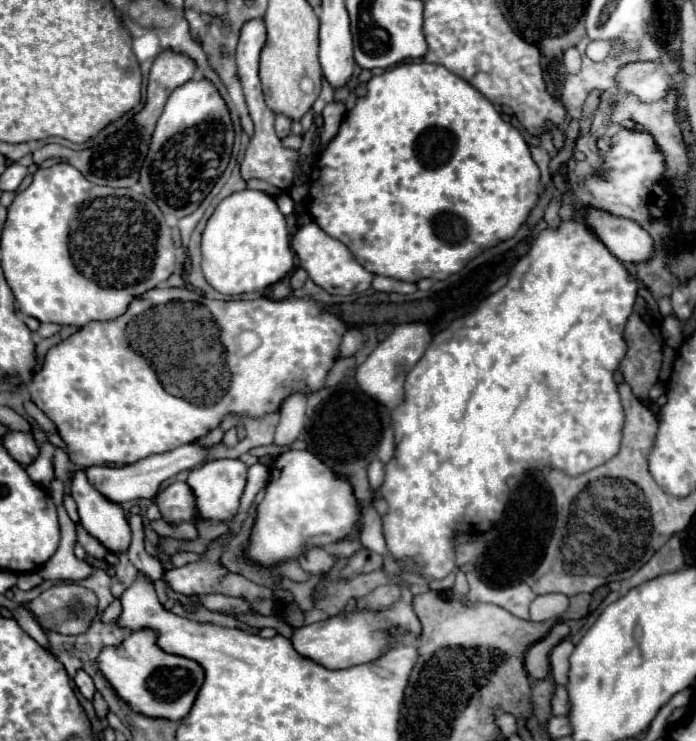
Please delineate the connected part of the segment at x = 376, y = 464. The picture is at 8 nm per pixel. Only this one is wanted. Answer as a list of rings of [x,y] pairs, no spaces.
[[[375,458],[375,460],[369,464],[367,474],[369,474],[369,482],[371,482],[371,486],[373,486],[373,488],[379,488],[381,482],[383,482],[383,462]]]

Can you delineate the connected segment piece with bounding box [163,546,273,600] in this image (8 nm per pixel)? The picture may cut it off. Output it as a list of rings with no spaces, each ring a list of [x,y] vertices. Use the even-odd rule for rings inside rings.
[[[213,546],[207,550],[207,558],[205,560],[199,560],[195,564],[187,564],[183,568],[173,568],[173,570],[167,570],[163,574],[163,580],[171,586],[173,592],[177,594],[183,594],[183,596],[195,596],[195,594],[227,594],[227,596],[241,596],[241,598],[247,598],[247,600],[261,600],[261,598],[271,598],[273,592],[269,588],[263,588],[263,586],[257,586],[249,580],[245,580],[243,576],[237,576],[237,574],[229,574],[225,568],[219,566],[219,556],[221,556],[221,550],[219,546]]]

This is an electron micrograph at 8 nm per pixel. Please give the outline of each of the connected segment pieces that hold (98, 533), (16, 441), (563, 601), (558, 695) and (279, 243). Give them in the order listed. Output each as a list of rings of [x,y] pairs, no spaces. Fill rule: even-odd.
[[[79,470],[73,478],[71,496],[77,502],[81,526],[99,540],[109,552],[115,552],[115,554],[127,552],[132,532],[121,506],[103,498],[87,482],[87,476],[83,470]],[[113,543],[117,543],[117,550],[113,550]]]
[[[7,432],[1,438],[1,444],[9,452],[9,456],[15,458],[23,466],[31,464],[35,460],[35,456],[39,454],[39,446],[35,444],[33,436],[29,436],[27,432]]]
[[[545,594],[537,596],[531,604],[531,620],[543,622],[551,618],[559,618],[569,606],[569,598],[565,594]]]
[[[555,686],[555,694],[551,698],[551,712],[553,712],[553,716],[563,716],[569,712],[565,686]]]
[[[259,190],[235,192],[215,208],[203,230],[201,252],[205,280],[227,296],[265,290],[291,272],[295,264],[285,216],[279,212],[273,198]]]

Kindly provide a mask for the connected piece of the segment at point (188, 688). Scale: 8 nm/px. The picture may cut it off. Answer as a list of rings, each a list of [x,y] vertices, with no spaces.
[[[151,630],[131,632],[119,646],[105,646],[97,656],[97,668],[115,694],[123,702],[129,702],[137,714],[149,714],[149,718],[169,718],[175,722],[189,714],[203,684],[203,668],[189,658],[163,652],[155,642],[155,632]]]

